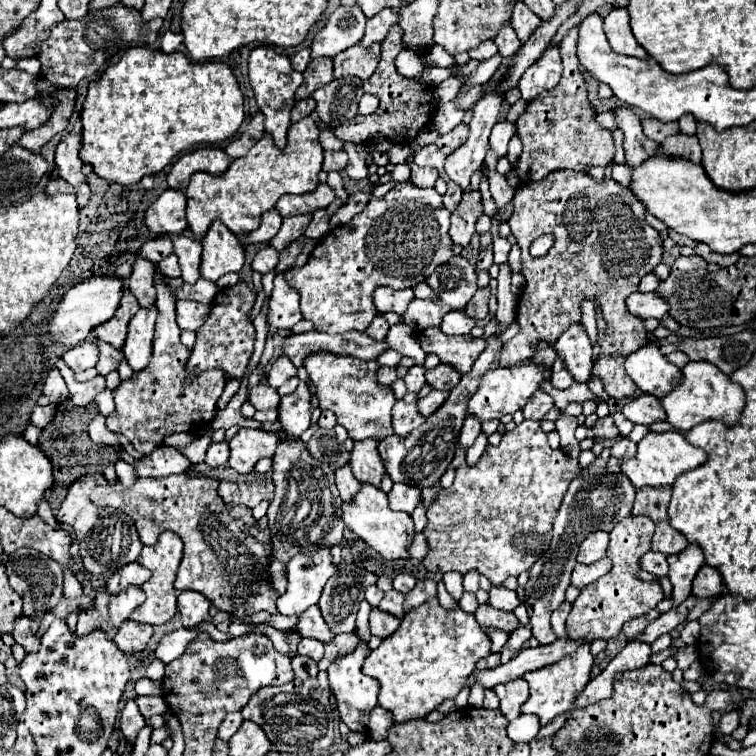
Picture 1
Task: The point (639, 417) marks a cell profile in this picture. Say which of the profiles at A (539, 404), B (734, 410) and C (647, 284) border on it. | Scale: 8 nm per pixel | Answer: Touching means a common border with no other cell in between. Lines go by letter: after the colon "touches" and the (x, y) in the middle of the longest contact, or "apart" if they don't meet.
A: apart
B: touches (663, 409)
C: apart

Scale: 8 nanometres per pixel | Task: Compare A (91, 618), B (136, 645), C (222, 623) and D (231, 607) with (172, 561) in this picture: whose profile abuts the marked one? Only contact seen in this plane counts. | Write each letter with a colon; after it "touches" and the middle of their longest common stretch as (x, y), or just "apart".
A: touches (138, 605)
B: touches (140, 623)
C: apart
D: touches (181, 556)

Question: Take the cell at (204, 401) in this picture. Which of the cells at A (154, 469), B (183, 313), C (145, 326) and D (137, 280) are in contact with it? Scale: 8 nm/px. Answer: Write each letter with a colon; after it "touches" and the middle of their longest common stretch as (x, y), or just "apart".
A: touches (154, 449)
B: touches (175, 316)
C: touches (152, 341)
D: touches (154, 286)

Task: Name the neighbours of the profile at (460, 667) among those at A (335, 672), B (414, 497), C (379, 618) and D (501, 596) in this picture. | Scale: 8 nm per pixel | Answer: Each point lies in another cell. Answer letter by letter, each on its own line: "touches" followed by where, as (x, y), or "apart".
A: touches (371, 677)
B: apart
C: touches (394, 631)
D: apart

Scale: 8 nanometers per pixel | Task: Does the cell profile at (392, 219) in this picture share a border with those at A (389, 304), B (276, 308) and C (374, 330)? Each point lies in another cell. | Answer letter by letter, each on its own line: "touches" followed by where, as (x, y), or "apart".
A: touches (389, 287)
B: touches (294, 292)
C: touches (371, 322)

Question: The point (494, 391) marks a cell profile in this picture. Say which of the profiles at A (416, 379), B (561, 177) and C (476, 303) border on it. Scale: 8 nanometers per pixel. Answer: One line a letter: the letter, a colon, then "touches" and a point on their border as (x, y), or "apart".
A: apart
B: touches (514, 365)
C: apart

